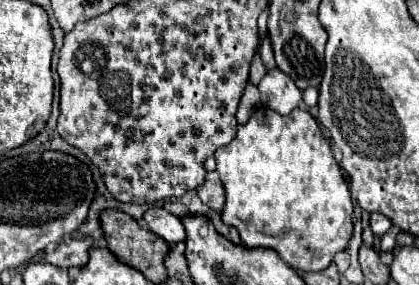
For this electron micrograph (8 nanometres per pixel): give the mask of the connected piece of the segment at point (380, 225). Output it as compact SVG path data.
M371 213L369 223L371 223L373 233L375 233L375 235L379 235L379 237L383 237L383 235L385 235L385 231L393 225L393 223L391 223L391 219L387 219L387 217L385 217L385 215L381 215L381 213Z

